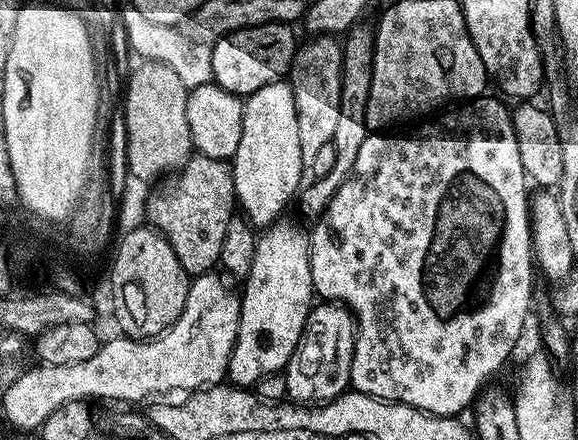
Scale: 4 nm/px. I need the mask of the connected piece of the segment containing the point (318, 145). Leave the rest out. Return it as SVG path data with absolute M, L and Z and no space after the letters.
M330 35L316 36L315 41L305 42L298 48L290 67L289 82L292 85L296 103L296 117L299 119L300 156L307 167L311 167L316 154L324 145L332 143L339 121L339 95L342 93L342 65L344 48Z

